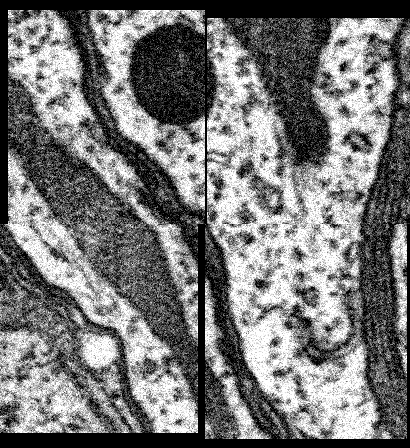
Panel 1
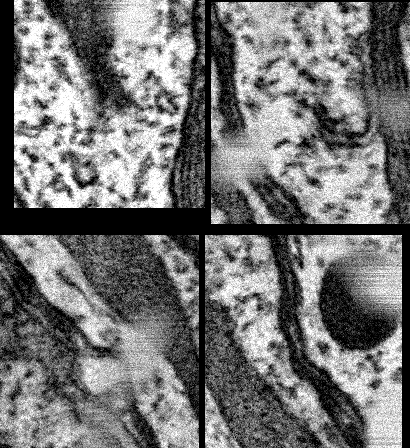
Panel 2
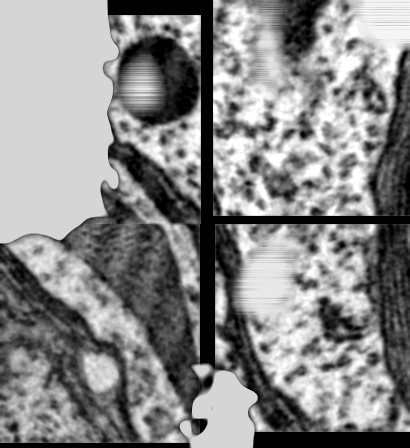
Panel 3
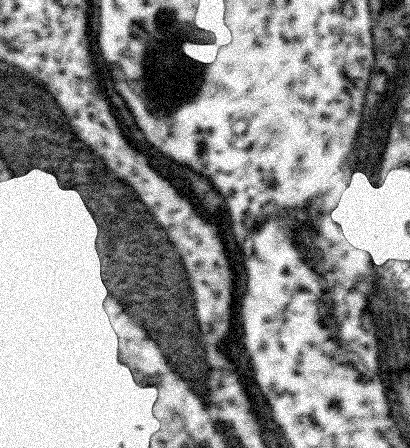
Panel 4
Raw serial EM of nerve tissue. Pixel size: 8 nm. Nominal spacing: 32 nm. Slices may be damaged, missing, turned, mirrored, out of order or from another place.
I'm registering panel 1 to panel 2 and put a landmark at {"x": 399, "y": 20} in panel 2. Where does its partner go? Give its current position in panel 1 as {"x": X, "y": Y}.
{"x": 388, "y": 235}

